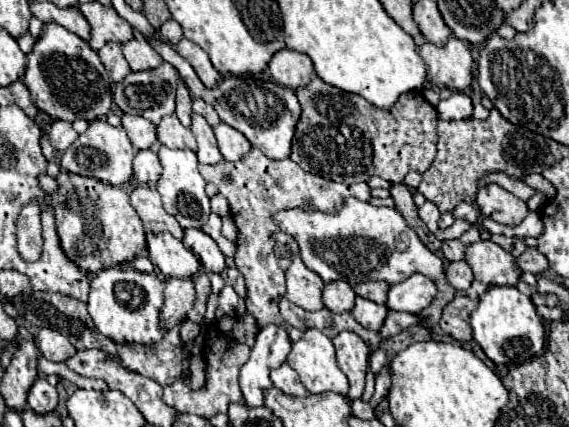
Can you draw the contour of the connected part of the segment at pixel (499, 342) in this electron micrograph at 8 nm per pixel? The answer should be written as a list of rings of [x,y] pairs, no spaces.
[[[491,286],[481,296],[477,310],[471,314],[469,324],[473,328],[473,340],[495,364],[521,366],[543,352],[545,346],[543,321],[537,316],[535,304],[529,300],[529,296],[521,294],[515,286]]]

